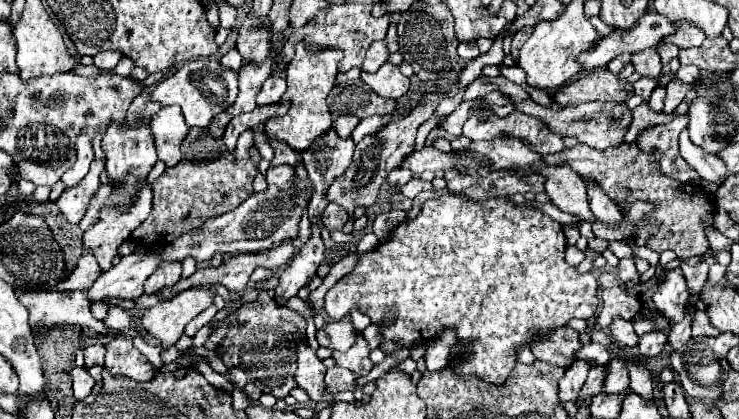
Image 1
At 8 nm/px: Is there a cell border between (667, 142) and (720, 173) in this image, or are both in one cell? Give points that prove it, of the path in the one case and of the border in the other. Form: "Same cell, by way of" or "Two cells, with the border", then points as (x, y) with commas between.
Two cells, with the border (687, 129), (679, 136), (679, 150), (681, 156), (691, 166), (693, 166), (693, 168), (697, 169), (701, 181)

